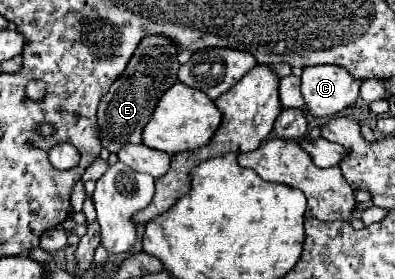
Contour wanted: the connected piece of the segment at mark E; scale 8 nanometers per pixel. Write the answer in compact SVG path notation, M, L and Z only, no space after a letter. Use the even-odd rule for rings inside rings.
M148 34L138 44L134 56L130 58L122 76L110 86L98 104L98 134L102 146L116 154L126 144L142 144L142 130L154 114L154 108L162 94L178 82L178 52L180 46L168 36Z

